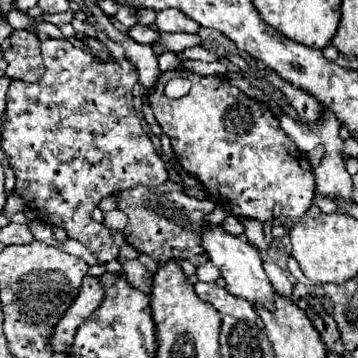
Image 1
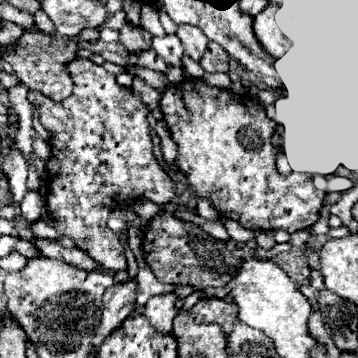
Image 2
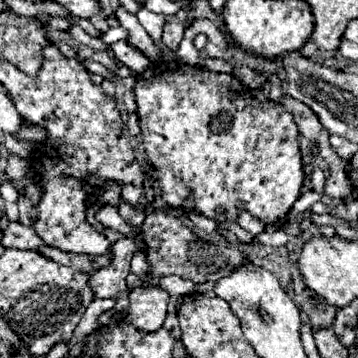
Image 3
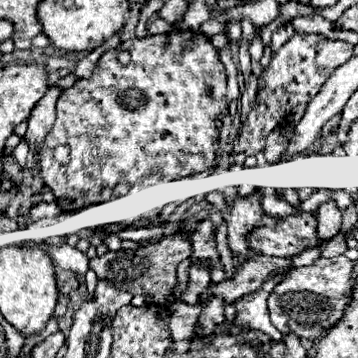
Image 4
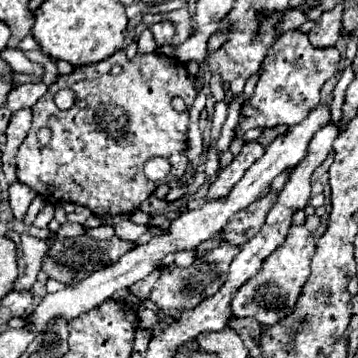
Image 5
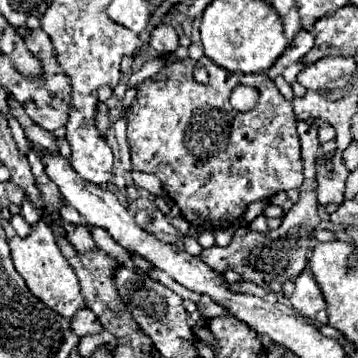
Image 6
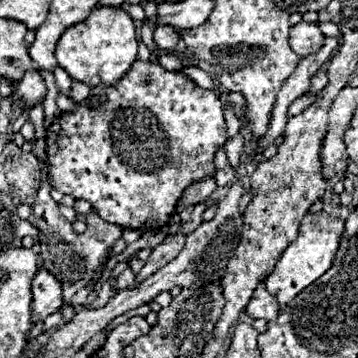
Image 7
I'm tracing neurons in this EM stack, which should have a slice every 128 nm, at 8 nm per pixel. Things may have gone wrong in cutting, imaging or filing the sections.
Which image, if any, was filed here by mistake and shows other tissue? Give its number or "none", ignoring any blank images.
none

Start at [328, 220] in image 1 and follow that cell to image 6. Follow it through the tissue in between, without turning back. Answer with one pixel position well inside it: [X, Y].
[348, 278]

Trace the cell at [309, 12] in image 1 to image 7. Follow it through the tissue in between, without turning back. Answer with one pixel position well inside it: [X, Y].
[97, 52]

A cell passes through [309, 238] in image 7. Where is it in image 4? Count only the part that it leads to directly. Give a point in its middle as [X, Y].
[310, 300]

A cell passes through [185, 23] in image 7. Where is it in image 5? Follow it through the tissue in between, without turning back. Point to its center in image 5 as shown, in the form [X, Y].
[211, 6]

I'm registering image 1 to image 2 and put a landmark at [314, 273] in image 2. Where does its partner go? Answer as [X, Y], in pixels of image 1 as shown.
[294, 262]

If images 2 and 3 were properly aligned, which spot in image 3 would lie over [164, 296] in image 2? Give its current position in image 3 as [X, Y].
[152, 287]

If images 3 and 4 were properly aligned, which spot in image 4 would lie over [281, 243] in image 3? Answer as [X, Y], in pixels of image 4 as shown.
[70, 244]

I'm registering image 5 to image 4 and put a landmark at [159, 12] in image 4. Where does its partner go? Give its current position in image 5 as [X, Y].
[149, 29]

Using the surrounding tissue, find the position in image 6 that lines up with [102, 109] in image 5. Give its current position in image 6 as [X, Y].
[219, 110]

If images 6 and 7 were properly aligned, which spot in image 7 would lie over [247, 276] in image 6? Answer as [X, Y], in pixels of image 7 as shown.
[108, 279]

